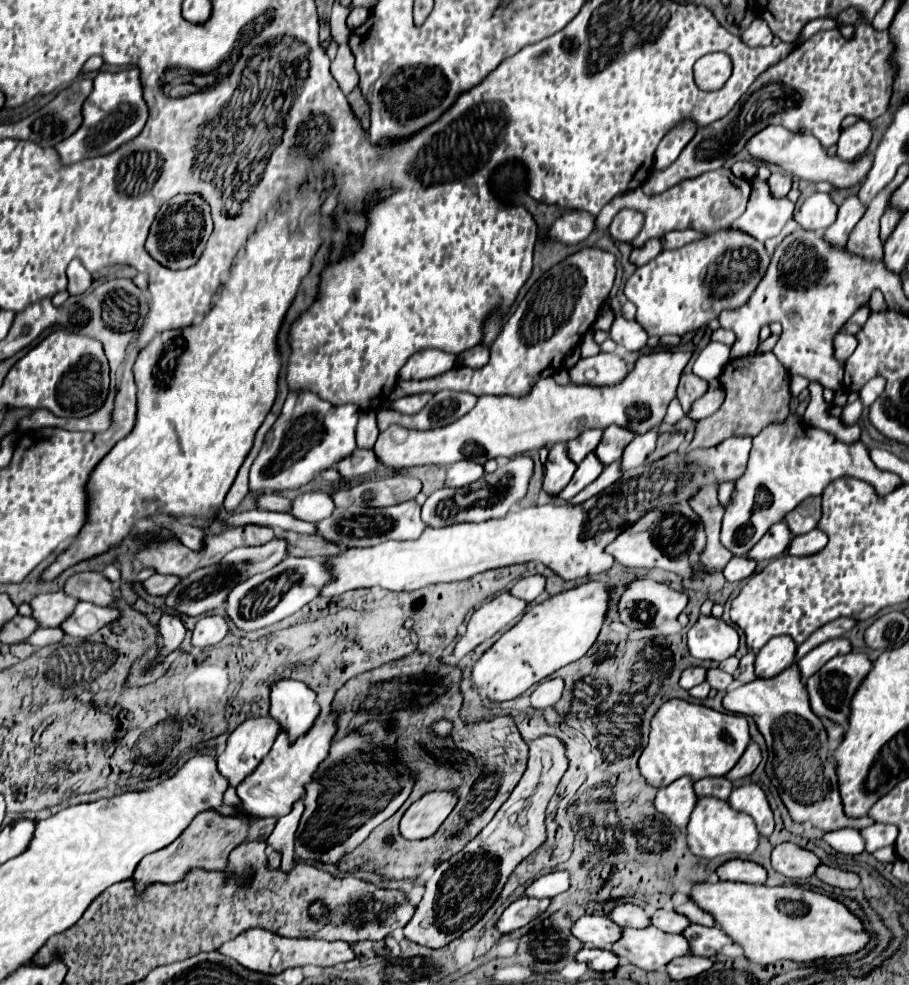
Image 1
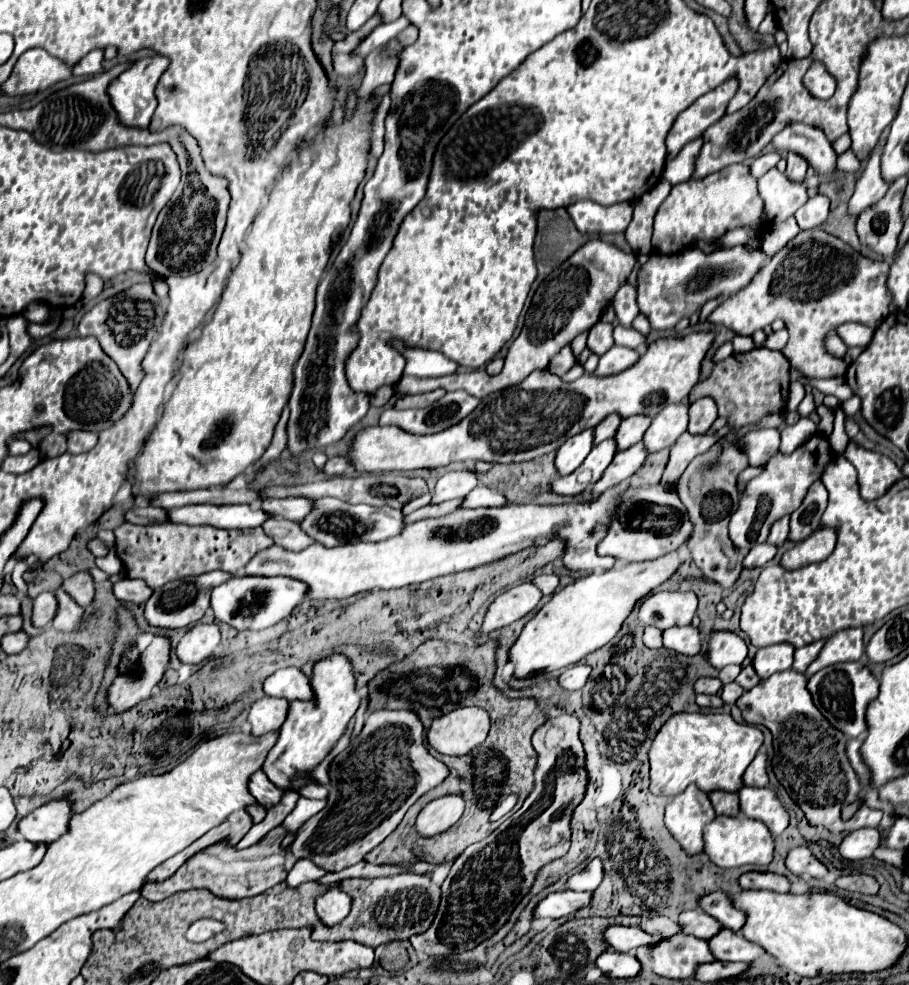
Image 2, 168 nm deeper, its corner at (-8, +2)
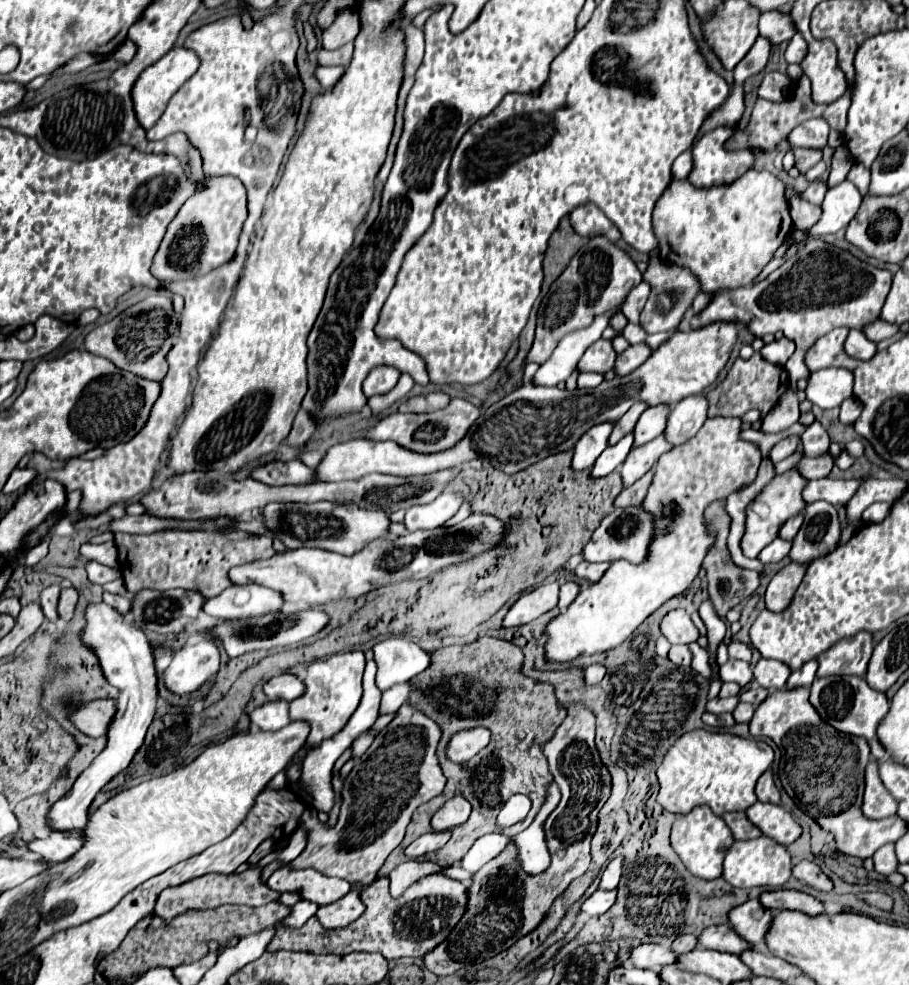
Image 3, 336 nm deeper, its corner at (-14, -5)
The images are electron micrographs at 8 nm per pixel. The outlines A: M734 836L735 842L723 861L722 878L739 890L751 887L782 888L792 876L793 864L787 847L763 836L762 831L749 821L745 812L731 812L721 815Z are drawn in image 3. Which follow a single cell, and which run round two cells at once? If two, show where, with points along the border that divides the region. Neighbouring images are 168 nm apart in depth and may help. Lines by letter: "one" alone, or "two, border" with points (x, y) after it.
A: two, border (762, 836), (744, 841), (735, 840)

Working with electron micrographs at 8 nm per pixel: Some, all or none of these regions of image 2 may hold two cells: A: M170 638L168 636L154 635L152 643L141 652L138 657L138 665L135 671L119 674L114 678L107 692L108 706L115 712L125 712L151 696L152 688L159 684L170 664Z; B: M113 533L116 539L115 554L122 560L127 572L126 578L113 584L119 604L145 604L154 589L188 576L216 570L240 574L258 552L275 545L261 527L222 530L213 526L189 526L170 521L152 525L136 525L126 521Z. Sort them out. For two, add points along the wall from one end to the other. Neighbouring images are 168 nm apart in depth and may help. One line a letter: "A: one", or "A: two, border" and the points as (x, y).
A: one
B: two, border (127, 577), (143, 579), (153, 589)

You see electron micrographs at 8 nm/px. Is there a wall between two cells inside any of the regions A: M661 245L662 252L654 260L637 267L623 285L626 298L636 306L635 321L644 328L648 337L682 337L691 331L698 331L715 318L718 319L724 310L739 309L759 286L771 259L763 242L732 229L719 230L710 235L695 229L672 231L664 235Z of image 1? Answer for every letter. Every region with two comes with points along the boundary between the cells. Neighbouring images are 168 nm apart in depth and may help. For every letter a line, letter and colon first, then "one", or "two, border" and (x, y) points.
A: two, border (707, 236), (677, 248), (662, 249)

